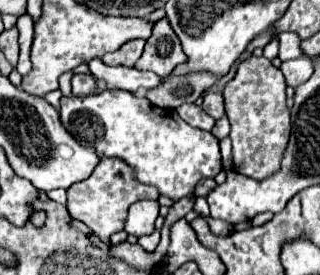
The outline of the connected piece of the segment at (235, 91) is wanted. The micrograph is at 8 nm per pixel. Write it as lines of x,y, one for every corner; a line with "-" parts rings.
249,57
237,69
237,75
227,83
223,97
227,117
231,121
233,141
233,169
245,177
263,179
279,169
279,157
291,133
289,109
285,105
285,79
283,73
265,57

